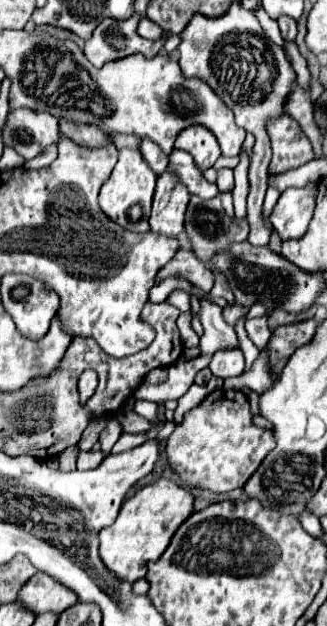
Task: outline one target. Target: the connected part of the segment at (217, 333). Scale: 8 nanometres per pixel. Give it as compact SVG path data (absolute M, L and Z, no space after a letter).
M200 301L200 305L202 305L202 311L198 317L204 327L204 335L200 337L202 353L212 355L220 349L240 349L234 327L222 319L222 307L210 301Z

